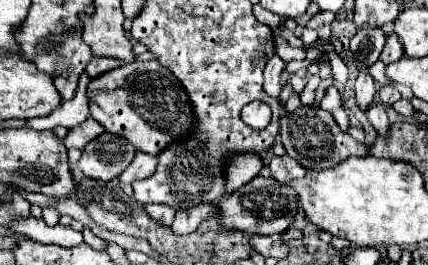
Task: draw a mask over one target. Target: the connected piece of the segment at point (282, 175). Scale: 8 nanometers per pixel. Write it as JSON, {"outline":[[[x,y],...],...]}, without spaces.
{"outline":[[[287,155],[273,157],[269,163],[269,171],[271,171],[271,177],[279,183],[289,183],[293,179],[307,175],[307,169],[303,169],[293,157],[287,157]]]}

